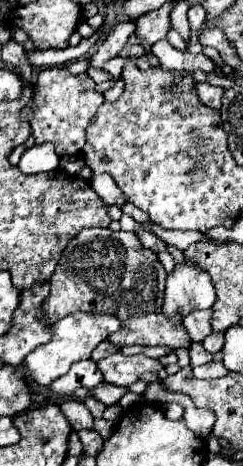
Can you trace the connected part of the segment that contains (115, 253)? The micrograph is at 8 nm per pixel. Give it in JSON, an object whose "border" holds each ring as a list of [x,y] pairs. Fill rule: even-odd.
{"border":[[[85,228],[63,250],[59,264],[49,280],[51,290],[43,300],[41,322],[51,326],[71,310],[115,314],[121,328],[109,336],[115,346],[163,344],[173,350],[191,346],[187,332],[181,324],[181,316],[167,316],[163,312],[163,282],[165,268],[157,260],[157,254],[141,244],[133,232],[113,232],[109,228]]]}

